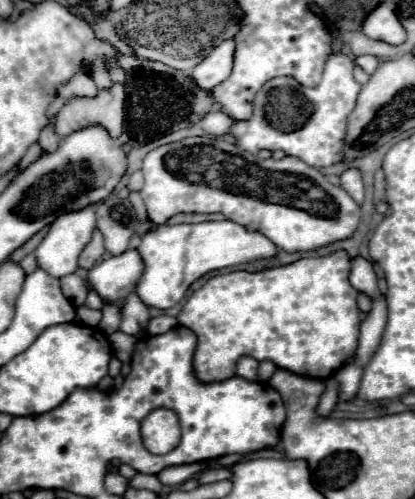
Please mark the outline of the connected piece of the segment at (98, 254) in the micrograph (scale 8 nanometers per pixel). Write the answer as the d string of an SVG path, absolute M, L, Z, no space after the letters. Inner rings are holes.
M99 231L93 233L89 245L85 245L85 249L81 251L81 257L79 257L79 267L81 269L89 269L93 267L93 263L97 263L99 259L103 259L103 253L105 253L105 247L103 247L103 237Z

